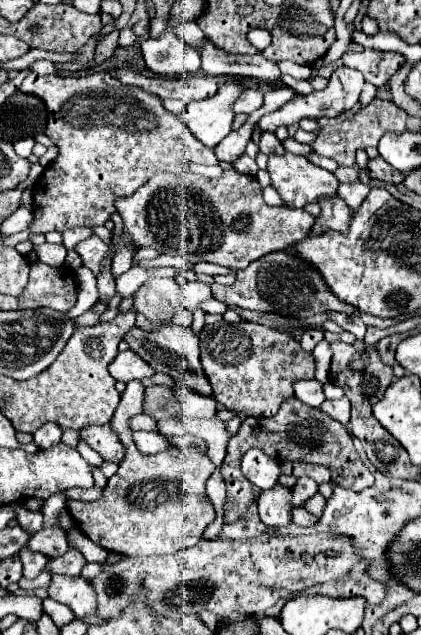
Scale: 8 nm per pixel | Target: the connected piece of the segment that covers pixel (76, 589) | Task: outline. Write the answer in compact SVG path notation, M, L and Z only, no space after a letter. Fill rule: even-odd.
M52 575L48 593L52 599L68 605L74 611L76 619L98 615L96 605L96 591L90 581L84 577L72 577L72 575Z

